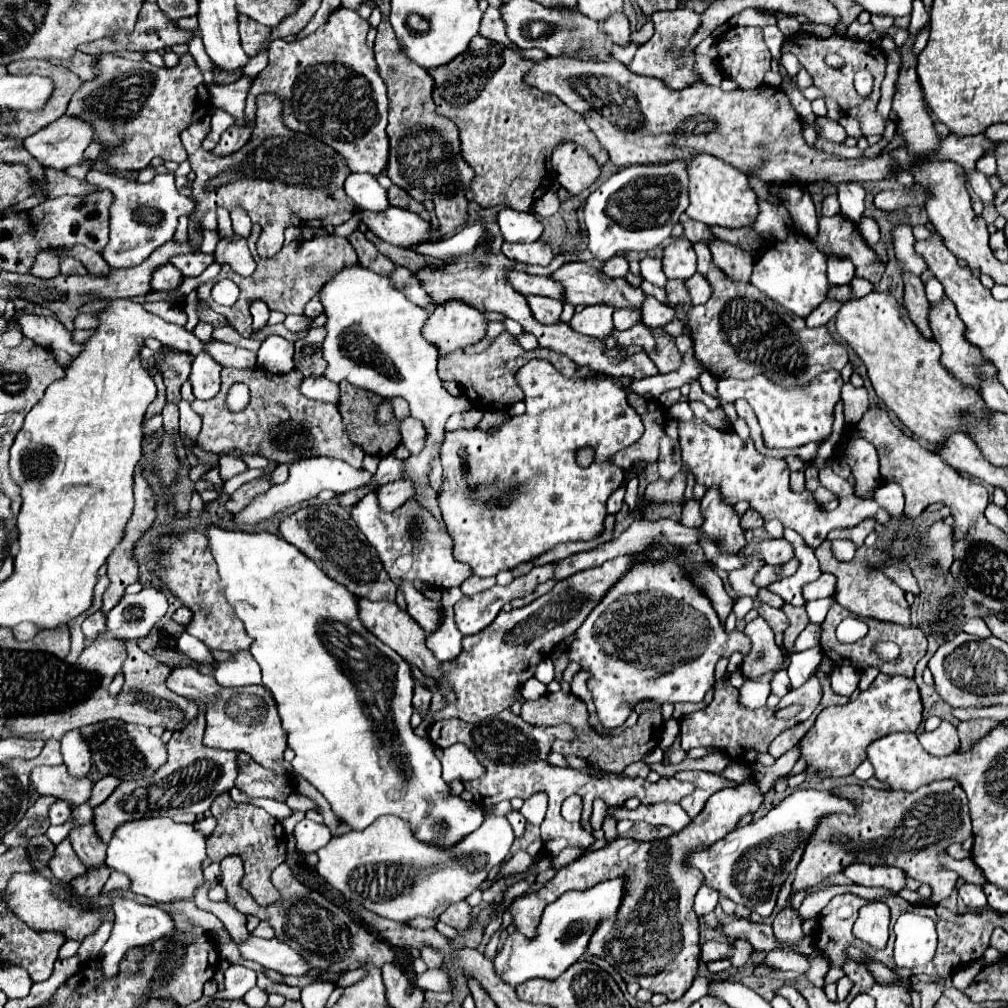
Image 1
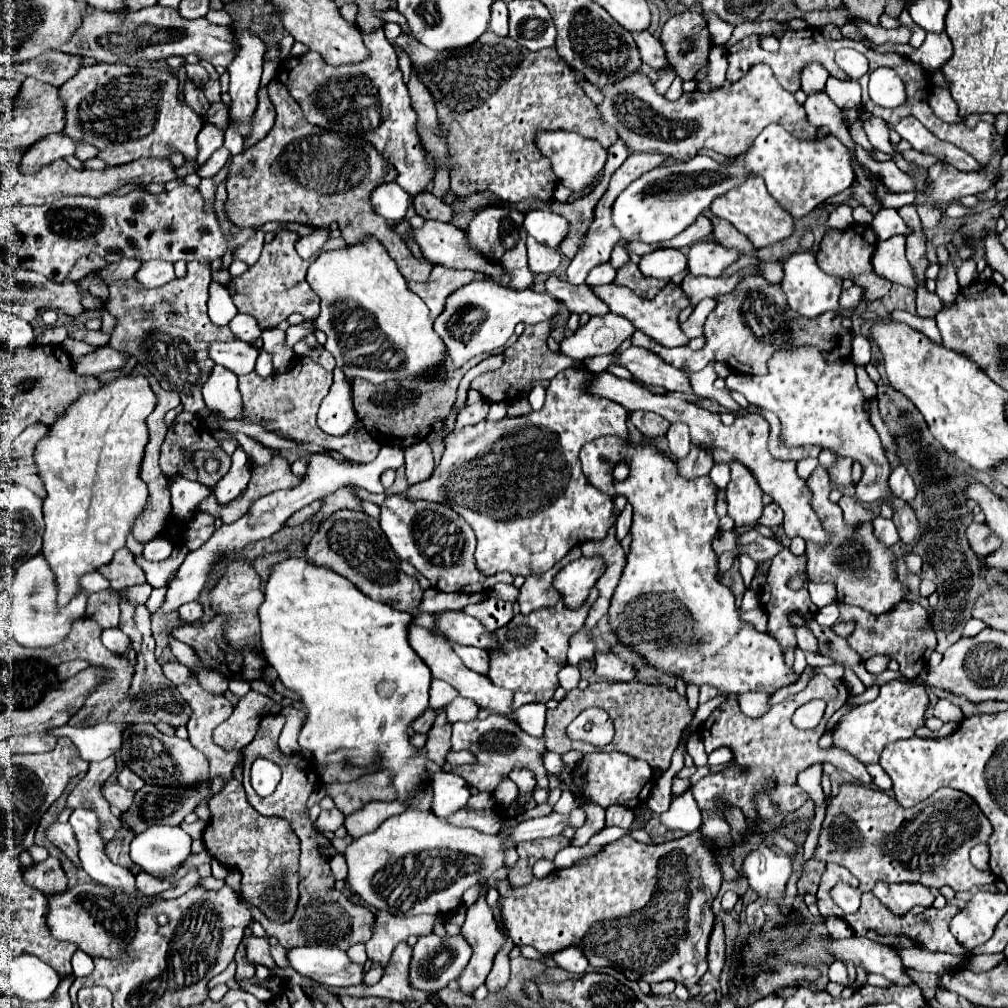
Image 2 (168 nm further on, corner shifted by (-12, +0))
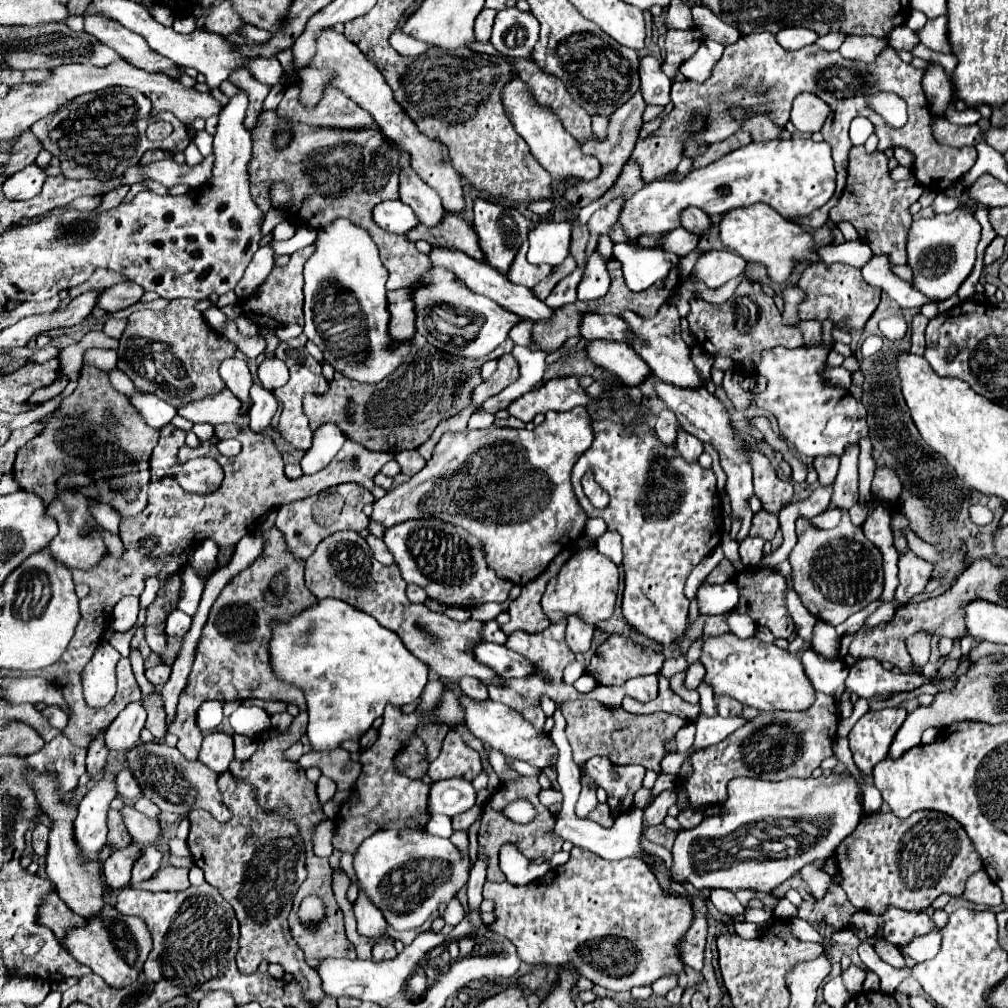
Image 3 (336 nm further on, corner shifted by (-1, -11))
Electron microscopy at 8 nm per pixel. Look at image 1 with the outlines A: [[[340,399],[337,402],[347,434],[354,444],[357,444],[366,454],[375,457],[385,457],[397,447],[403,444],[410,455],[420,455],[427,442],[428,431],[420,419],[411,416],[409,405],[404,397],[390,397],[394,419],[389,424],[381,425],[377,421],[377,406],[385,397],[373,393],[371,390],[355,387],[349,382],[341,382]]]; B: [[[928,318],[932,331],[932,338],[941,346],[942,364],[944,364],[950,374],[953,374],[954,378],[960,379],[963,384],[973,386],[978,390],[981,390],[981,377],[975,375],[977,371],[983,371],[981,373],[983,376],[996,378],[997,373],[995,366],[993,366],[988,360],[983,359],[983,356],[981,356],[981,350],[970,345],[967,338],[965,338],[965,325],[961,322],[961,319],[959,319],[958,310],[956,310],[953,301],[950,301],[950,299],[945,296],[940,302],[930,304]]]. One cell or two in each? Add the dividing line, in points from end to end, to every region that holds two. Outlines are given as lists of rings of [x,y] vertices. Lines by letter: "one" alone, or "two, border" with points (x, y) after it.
A: two, border (410, 416), (407, 416), (399, 423), (402, 442)
B: one

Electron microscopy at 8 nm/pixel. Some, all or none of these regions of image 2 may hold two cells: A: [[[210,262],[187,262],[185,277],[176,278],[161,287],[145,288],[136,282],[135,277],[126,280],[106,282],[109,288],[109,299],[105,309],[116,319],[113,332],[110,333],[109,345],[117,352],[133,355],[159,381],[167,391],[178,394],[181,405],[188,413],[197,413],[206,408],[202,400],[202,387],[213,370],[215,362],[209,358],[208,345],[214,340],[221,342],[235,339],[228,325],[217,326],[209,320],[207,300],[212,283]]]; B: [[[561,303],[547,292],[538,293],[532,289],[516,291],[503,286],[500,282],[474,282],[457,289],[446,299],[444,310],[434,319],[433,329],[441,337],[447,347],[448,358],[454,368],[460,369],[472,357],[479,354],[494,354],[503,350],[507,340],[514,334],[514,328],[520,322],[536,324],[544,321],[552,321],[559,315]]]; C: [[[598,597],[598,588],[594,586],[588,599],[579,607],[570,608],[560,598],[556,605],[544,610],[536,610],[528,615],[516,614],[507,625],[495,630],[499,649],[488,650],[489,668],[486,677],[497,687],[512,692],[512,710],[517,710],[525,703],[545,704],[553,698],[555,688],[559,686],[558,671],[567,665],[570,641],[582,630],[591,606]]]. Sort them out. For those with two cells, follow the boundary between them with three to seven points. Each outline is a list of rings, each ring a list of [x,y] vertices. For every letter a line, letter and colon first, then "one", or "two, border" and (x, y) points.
A: one
B: one
C: one

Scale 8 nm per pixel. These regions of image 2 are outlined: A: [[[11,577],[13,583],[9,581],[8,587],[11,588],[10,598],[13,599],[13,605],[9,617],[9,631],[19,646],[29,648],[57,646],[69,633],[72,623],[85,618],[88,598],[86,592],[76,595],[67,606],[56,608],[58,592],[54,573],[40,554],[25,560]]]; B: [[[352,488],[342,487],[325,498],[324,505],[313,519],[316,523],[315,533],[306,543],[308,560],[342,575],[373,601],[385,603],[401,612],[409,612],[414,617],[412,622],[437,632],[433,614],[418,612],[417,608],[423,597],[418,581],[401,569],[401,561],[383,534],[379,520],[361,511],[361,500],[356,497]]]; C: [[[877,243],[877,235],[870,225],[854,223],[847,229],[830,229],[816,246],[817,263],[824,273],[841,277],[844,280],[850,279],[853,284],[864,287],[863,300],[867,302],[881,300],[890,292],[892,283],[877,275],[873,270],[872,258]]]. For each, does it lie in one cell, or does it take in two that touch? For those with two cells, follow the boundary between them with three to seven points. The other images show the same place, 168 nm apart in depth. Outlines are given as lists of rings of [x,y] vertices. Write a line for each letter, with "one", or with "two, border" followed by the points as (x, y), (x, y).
A: one
B: two, border (360, 511), (341, 508), (331, 512), (316, 524)
C: one

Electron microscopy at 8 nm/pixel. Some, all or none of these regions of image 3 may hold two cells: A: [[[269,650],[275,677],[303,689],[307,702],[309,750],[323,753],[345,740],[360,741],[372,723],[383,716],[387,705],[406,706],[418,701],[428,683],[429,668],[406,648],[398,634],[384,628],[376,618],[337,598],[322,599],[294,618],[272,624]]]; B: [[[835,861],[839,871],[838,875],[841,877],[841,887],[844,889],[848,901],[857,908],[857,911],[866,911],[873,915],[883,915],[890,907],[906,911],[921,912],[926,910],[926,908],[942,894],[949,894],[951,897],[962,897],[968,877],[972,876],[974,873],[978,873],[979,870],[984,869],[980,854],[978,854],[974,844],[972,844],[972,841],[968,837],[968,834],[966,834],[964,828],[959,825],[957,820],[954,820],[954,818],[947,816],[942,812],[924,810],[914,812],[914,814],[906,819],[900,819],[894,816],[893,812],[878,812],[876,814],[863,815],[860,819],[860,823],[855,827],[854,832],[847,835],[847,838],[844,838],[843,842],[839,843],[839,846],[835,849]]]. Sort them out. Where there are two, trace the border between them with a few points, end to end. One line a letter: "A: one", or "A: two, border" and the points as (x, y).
A: one
B: one

